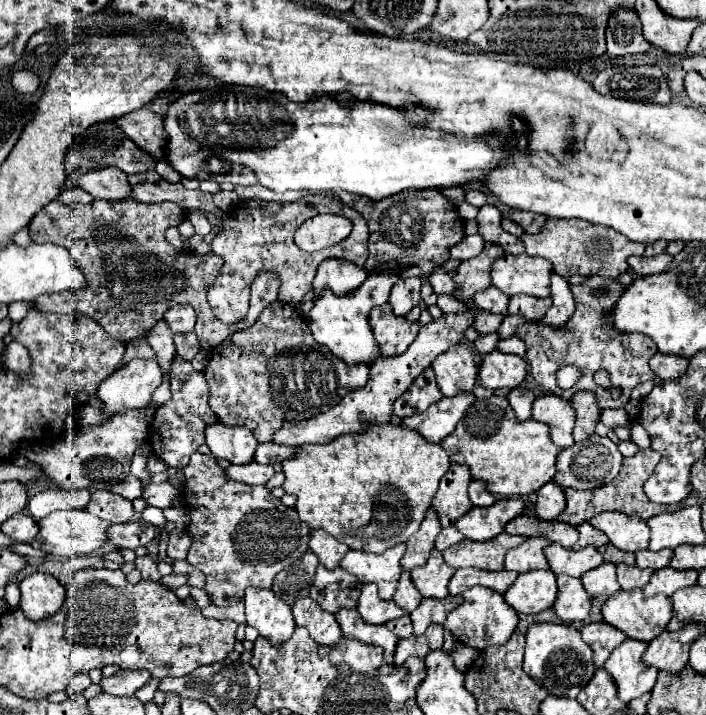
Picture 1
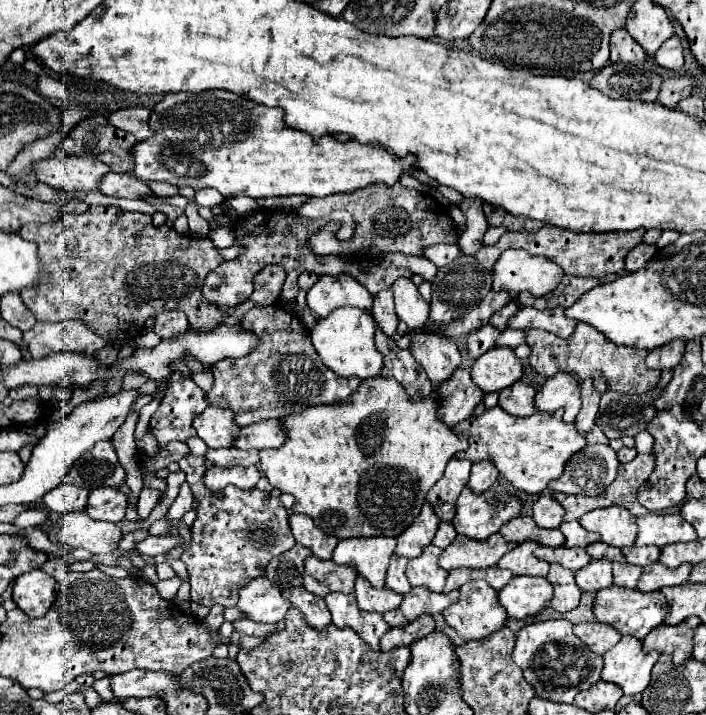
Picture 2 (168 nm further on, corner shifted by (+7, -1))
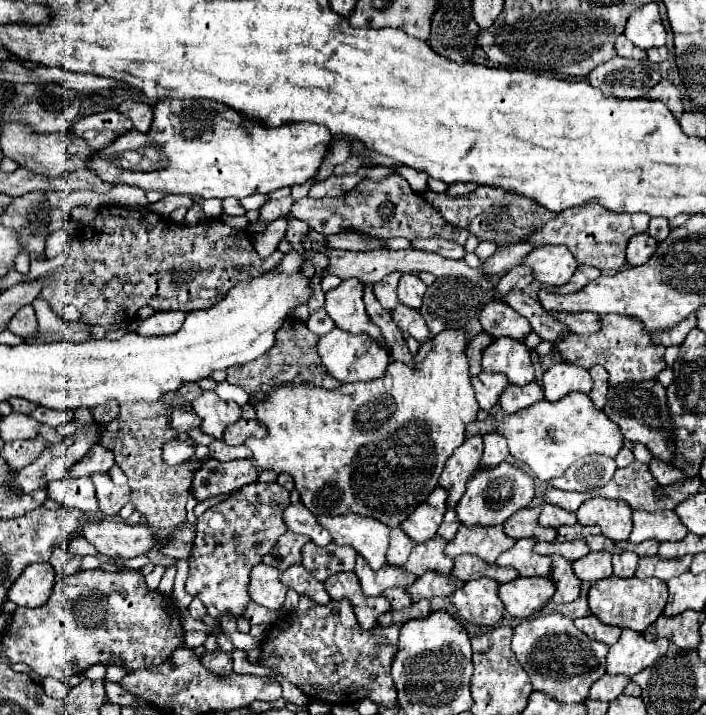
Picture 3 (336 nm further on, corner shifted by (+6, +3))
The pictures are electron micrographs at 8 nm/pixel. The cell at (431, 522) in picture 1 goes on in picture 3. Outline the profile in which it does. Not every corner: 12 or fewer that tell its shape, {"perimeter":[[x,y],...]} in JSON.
{"perimeter":[[446,489],[434,493],[402,521],[414,543],[434,537],[446,511]]}

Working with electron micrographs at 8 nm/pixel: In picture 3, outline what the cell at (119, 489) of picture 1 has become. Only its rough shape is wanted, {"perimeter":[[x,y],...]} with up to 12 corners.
{"perimeter":[[214,441],[209,456],[222,463],[250,459],[246,445],[229,446]]}

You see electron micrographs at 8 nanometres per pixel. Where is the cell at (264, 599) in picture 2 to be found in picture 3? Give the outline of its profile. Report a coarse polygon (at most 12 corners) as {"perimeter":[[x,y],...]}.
{"perimeter":[[258,563],[250,571],[250,597],[280,609],[288,587],[280,571]]}

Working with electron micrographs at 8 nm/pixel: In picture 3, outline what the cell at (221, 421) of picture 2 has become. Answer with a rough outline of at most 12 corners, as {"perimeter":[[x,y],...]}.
{"perimeter":[[214,391],[192,401],[202,431],[222,439],[242,409]]}

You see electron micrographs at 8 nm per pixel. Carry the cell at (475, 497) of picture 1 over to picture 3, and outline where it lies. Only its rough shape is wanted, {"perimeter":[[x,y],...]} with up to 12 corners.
{"perimeter":[[500,433],[484,435],[480,465],[494,467],[510,457]]}

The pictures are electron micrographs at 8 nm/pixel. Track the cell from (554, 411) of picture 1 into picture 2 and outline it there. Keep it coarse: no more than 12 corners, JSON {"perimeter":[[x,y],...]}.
{"perimeter":[[569,373],[547,379],[535,395],[537,411],[563,409],[573,423],[581,407]]}

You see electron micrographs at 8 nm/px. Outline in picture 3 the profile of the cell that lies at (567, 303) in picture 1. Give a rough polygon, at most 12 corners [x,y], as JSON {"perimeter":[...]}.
{"perimeter":[[552,313],[576,335],[602,329],[598,313]]}

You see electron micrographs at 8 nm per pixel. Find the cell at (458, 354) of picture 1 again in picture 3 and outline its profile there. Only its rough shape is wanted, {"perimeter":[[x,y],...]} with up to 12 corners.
{"perimeter":[[404,303],[392,319],[418,343],[430,339],[426,321]]}

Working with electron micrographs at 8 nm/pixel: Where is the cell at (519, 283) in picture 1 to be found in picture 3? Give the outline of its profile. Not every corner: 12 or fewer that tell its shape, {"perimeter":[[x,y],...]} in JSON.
{"perimeter":[[566,245],[536,247],[522,263],[540,283],[566,285],[578,267]]}

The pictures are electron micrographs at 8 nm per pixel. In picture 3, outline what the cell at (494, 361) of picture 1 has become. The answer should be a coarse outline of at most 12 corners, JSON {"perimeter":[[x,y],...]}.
{"perimeter":[[498,337],[482,353],[484,371],[500,371],[514,385],[534,379],[530,349]]}

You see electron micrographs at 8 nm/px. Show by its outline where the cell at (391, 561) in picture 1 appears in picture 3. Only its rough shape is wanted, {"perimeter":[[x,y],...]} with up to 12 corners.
{"perimeter":[[316,517],[372,569],[386,563],[390,529],[374,517]]}

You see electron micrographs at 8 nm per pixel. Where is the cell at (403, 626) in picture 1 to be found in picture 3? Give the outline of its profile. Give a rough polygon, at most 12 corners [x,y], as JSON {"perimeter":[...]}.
{"perimeter":[[406,587],[386,589],[394,609],[412,603]]}

